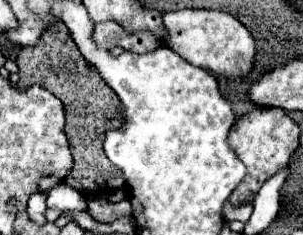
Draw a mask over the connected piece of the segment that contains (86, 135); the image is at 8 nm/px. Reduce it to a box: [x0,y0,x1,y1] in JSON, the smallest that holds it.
[16,25,126,197]

